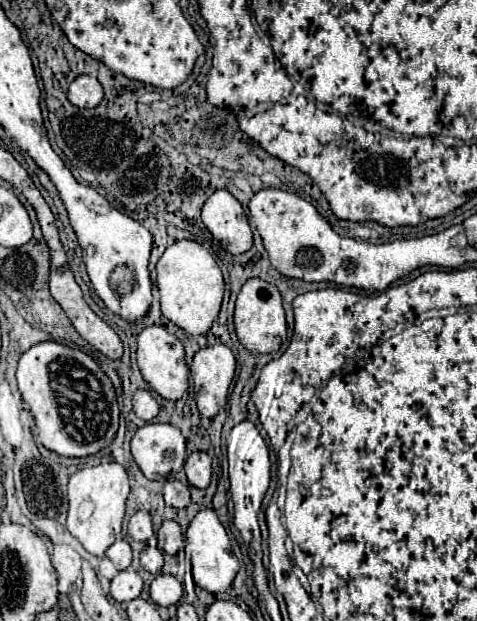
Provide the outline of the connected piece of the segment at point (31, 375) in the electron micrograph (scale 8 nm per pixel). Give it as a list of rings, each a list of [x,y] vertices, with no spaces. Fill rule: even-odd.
[[[39,342],[19,358],[17,382],[35,418],[35,436],[47,450],[77,458],[97,454],[113,442],[119,426],[115,388],[85,352],[57,342]]]

